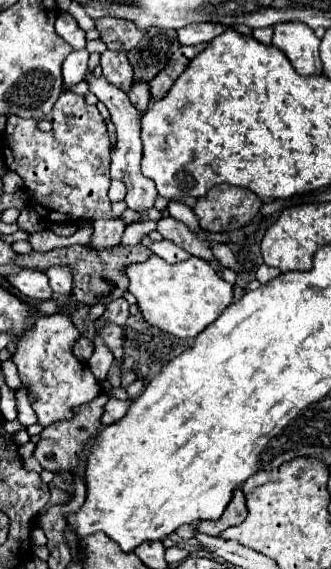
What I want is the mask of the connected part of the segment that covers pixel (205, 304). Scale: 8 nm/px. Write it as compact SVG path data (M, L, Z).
M151 256L147 262L127 266L125 272L129 276L129 292L137 298L145 320L179 338L197 338L233 302L233 286L203 258L167 264L159 256Z

